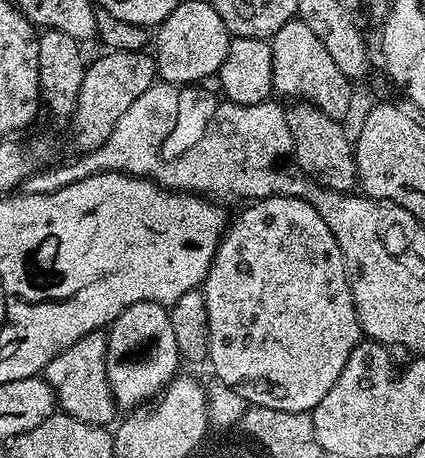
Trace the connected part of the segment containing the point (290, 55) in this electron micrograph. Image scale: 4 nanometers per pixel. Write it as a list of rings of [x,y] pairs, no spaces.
[[[299,19],[288,20],[271,38],[271,56],[273,58],[273,91],[279,97],[290,96],[293,102],[314,104],[323,114],[344,121],[349,107],[353,104],[354,85],[335,66],[331,54],[327,54],[323,42],[319,42],[307,22]]]

